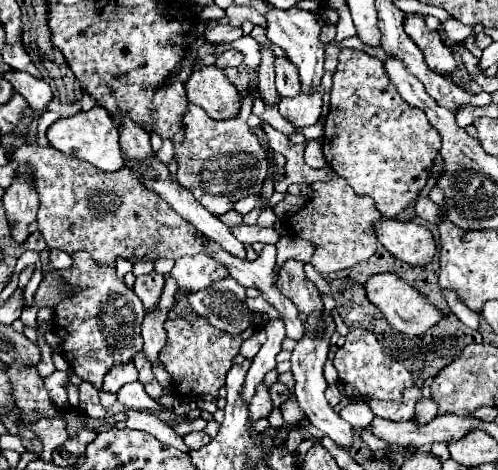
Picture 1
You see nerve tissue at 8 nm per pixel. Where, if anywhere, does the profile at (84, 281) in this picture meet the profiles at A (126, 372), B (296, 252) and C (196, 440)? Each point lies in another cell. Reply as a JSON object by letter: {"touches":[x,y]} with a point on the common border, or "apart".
{"A":{"touches":[111,367]},"B":"apart","C":"apart"}

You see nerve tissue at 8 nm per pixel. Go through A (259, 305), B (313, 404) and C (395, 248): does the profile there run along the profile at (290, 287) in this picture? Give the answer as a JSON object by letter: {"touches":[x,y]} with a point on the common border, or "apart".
{"A":"apart","B":{"touches":[315,309]},"C":"apart"}

